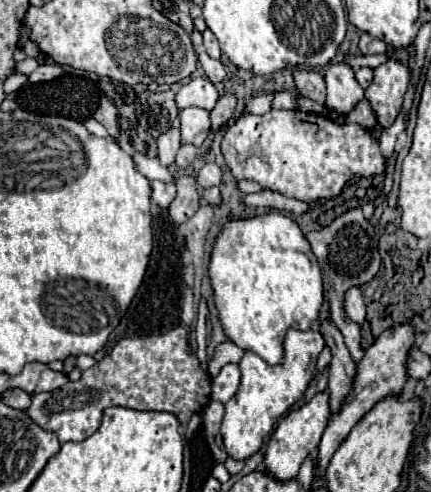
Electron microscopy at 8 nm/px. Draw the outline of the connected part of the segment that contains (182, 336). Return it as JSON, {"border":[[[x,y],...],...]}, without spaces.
{"border":[[[176,327],[164,335],[152,337],[136,337],[136,339],[122,339],[118,345],[94,367],[82,373],[76,383],[66,383],[64,387],[56,389],[54,393],[38,393],[32,395],[32,405],[28,415],[46,431],[54,431],[60,443],[68,441],[84,441],[92,433],[98,431],[102,411],[108,407],[126,407],[136,411],[166,411],[178,417],[180,425],[186,427],[194,413],[200,413],[210,401],[210,375],[202,369],[200,359],[188,351],[188,333],[184,327]]]}

